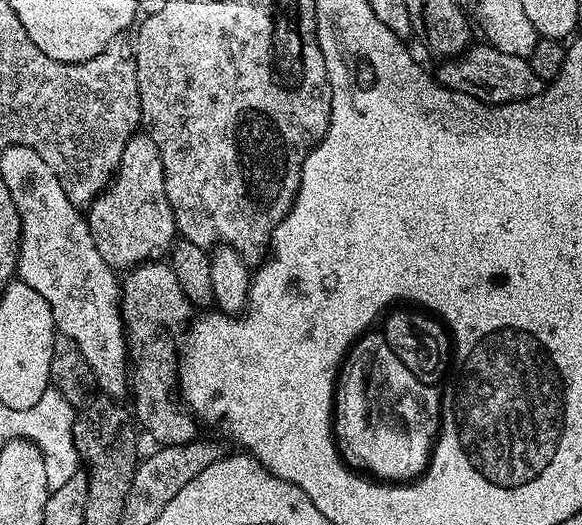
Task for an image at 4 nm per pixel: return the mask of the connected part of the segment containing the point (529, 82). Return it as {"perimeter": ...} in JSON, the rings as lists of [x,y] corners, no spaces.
{"perimeter":[[[487,44],[476,45],[469,45],[463,54],[440,62],[438,80],[442,85],[494,106],[500,106],[504,102],[517,102],[540,93],[542,83],[538,76],[534,76],[534,68],[530,68],[526,58],[510,56],[510,52],[498,52],[498,48]]]}

